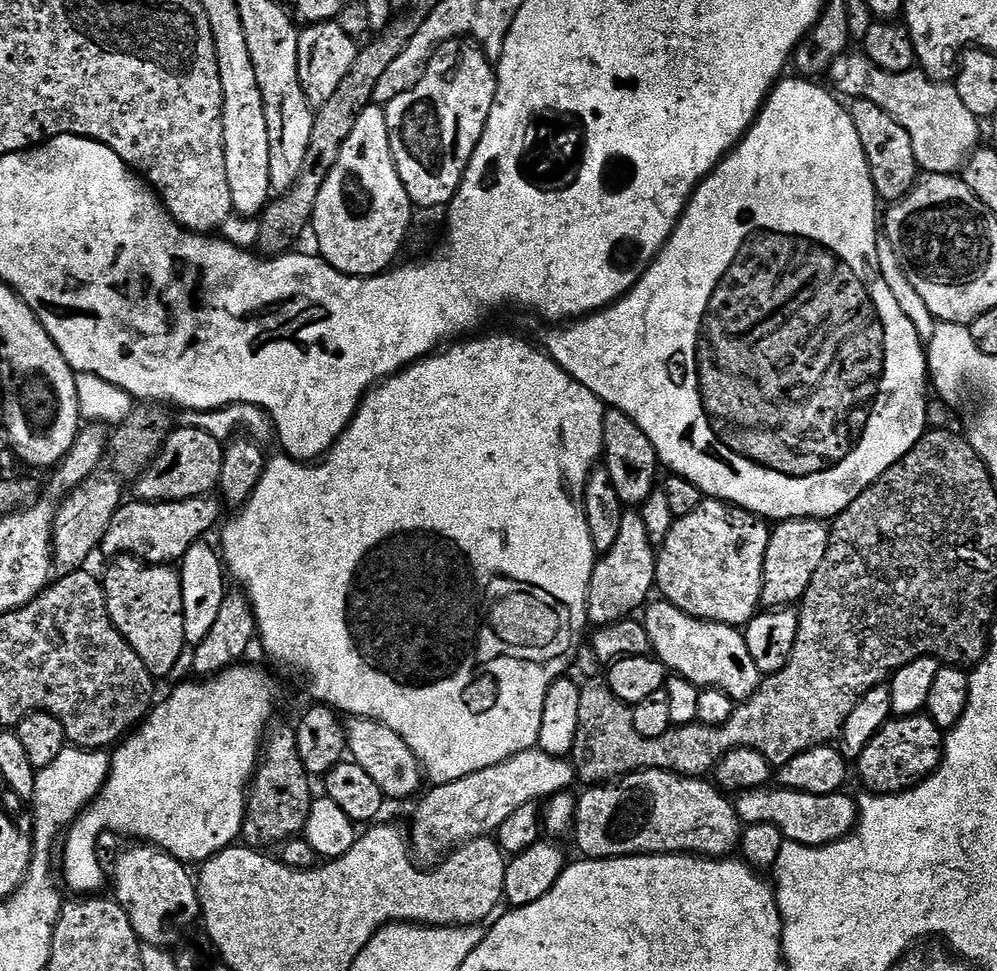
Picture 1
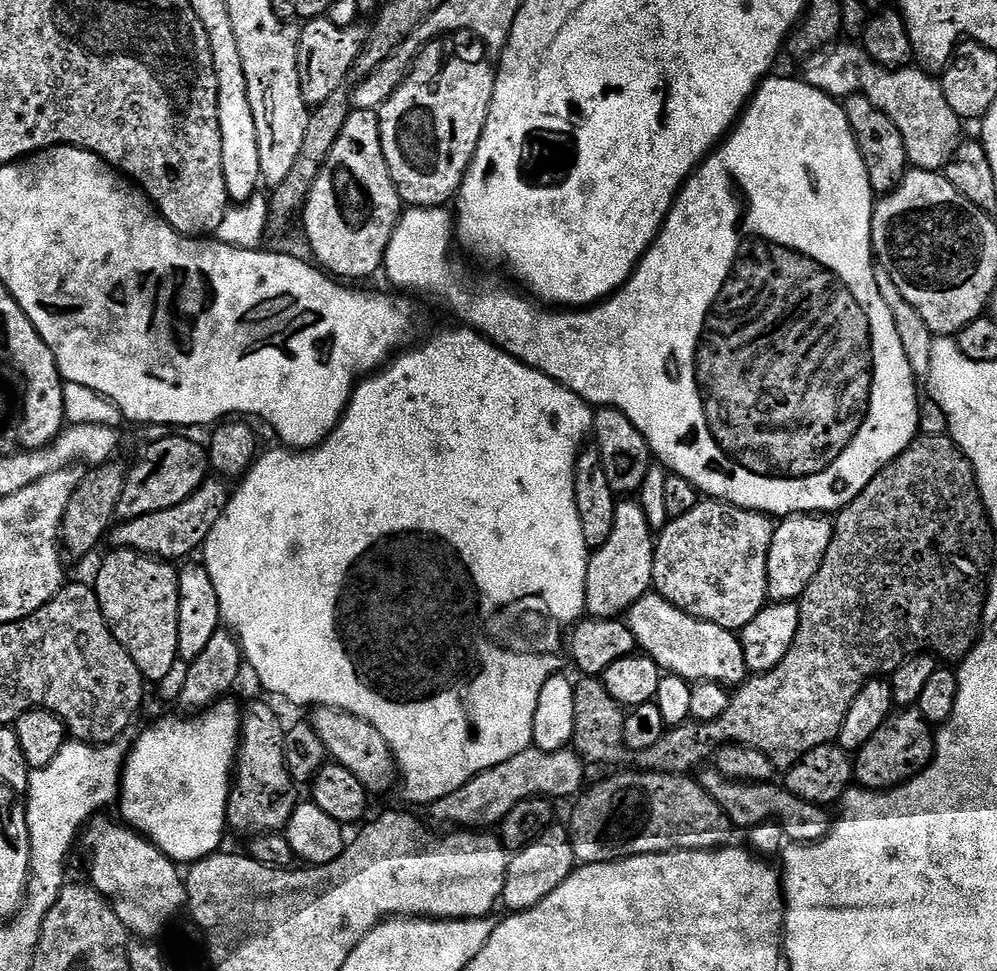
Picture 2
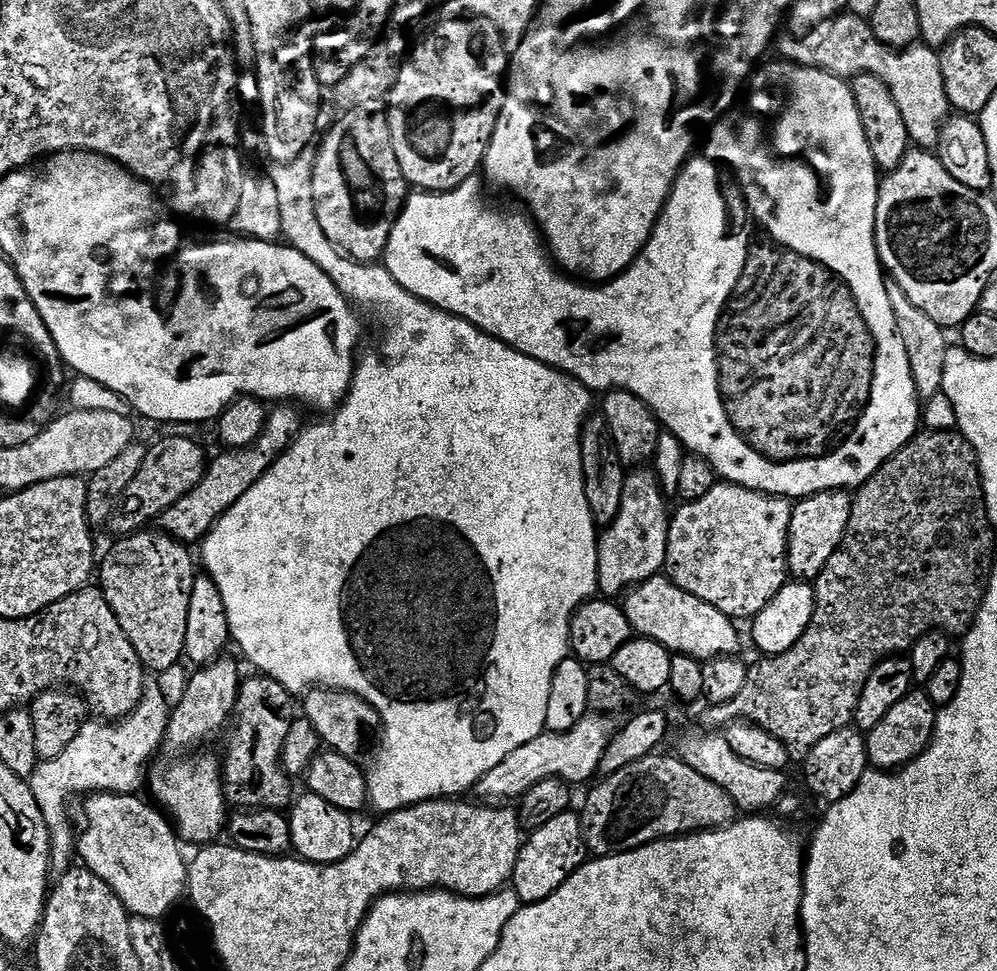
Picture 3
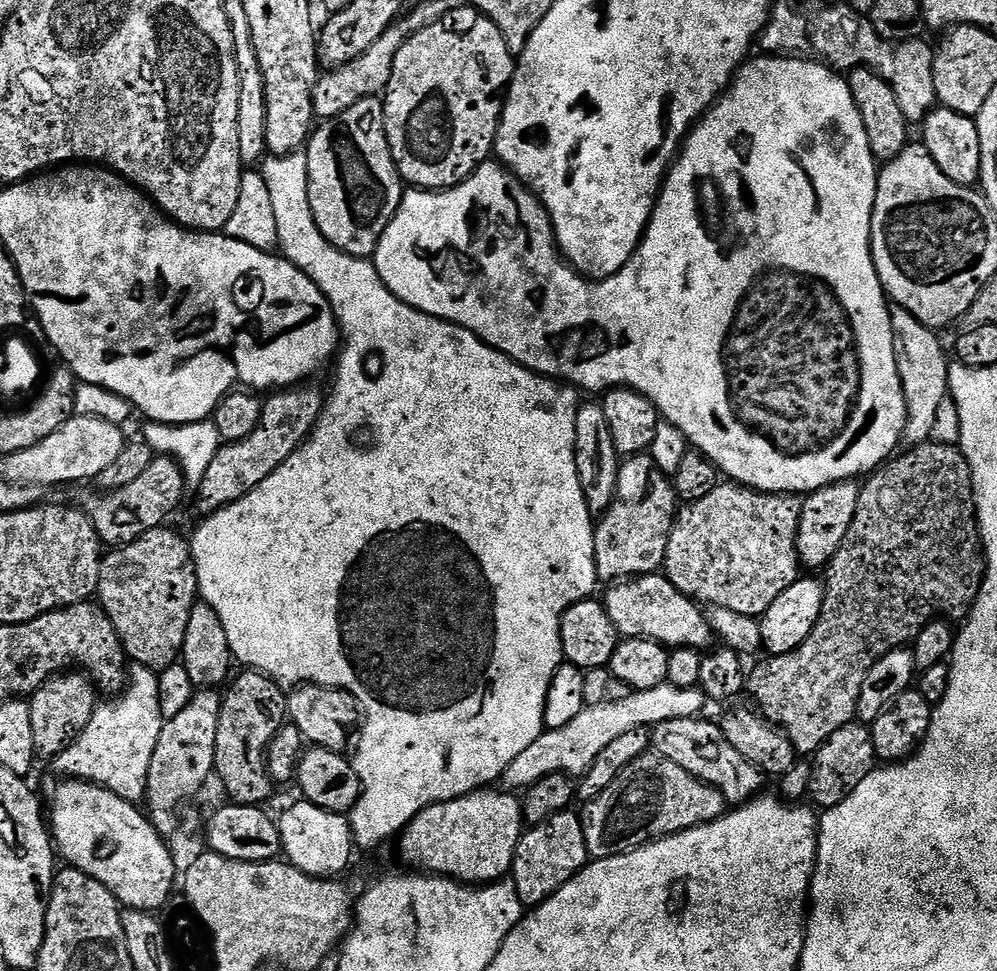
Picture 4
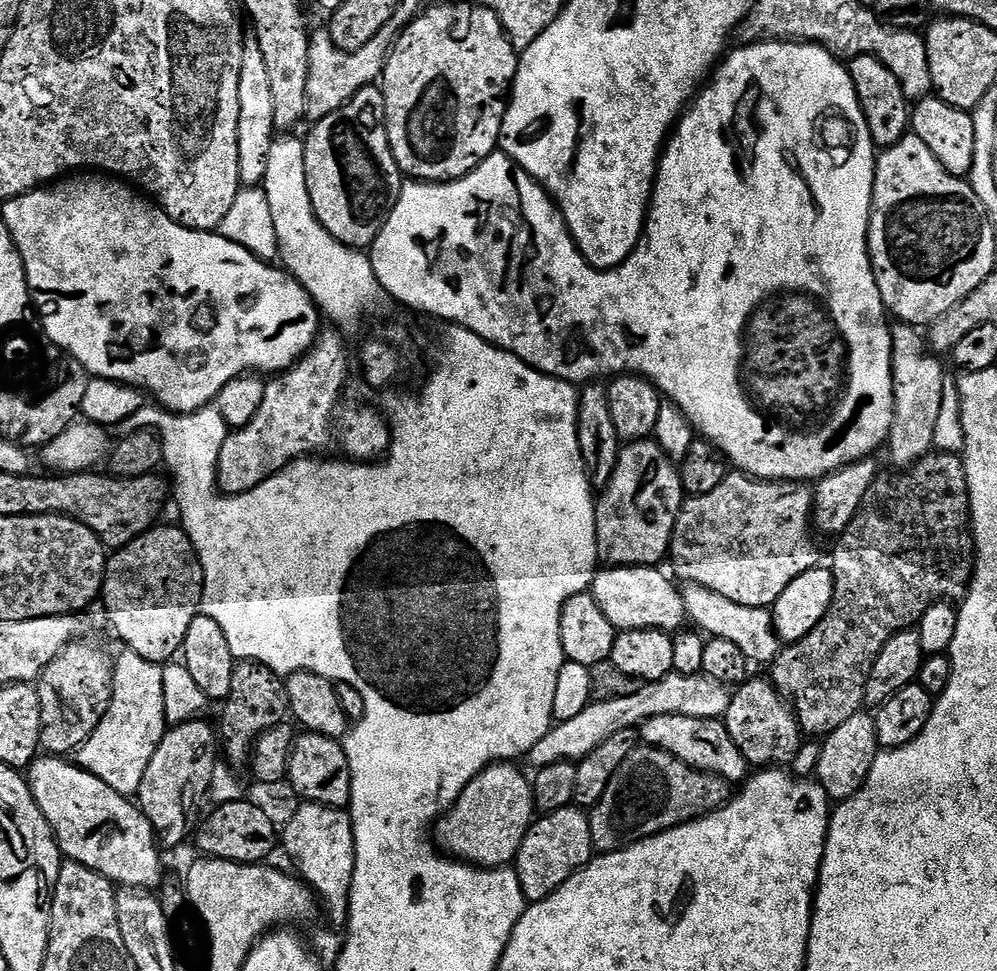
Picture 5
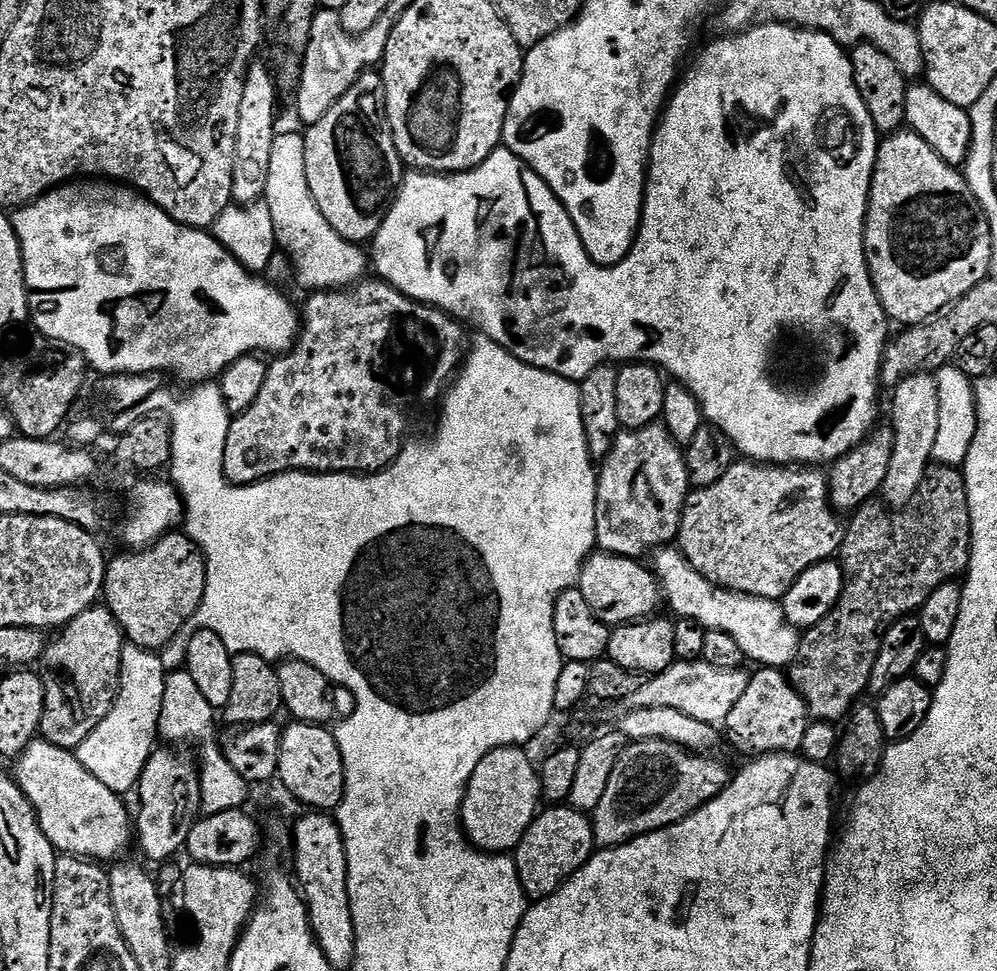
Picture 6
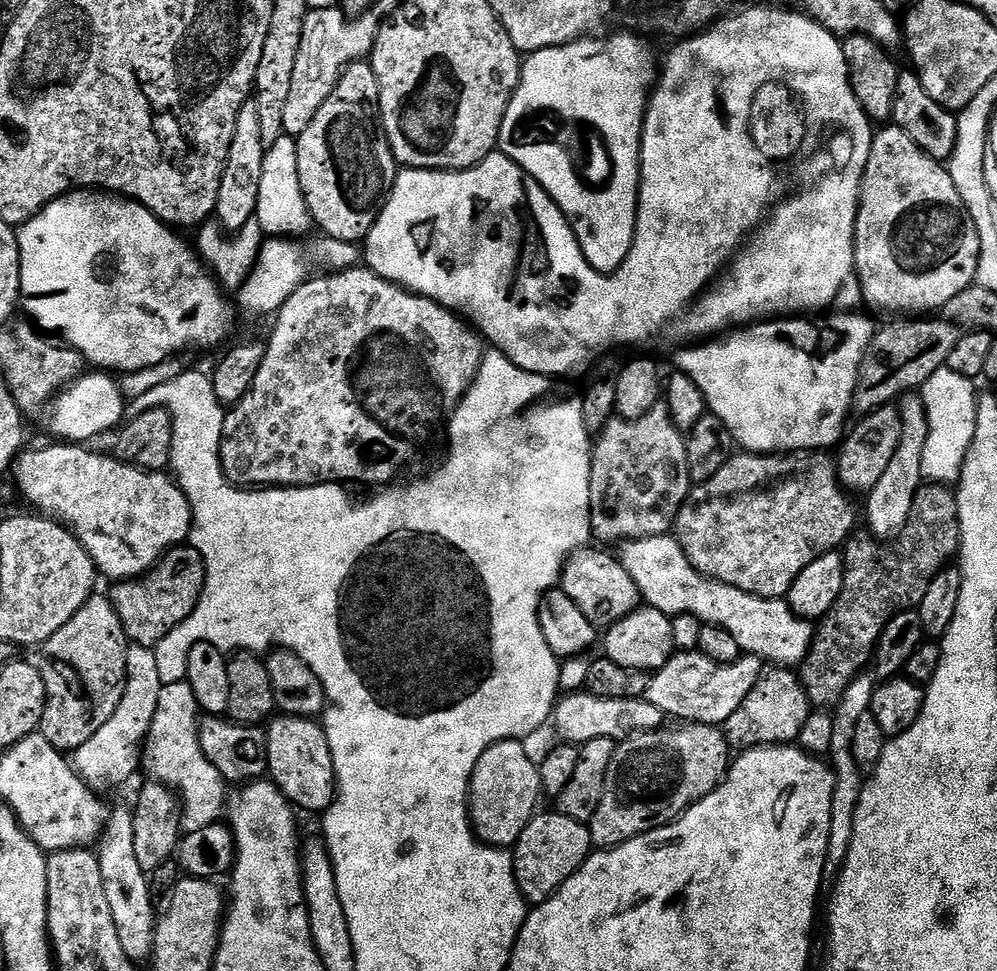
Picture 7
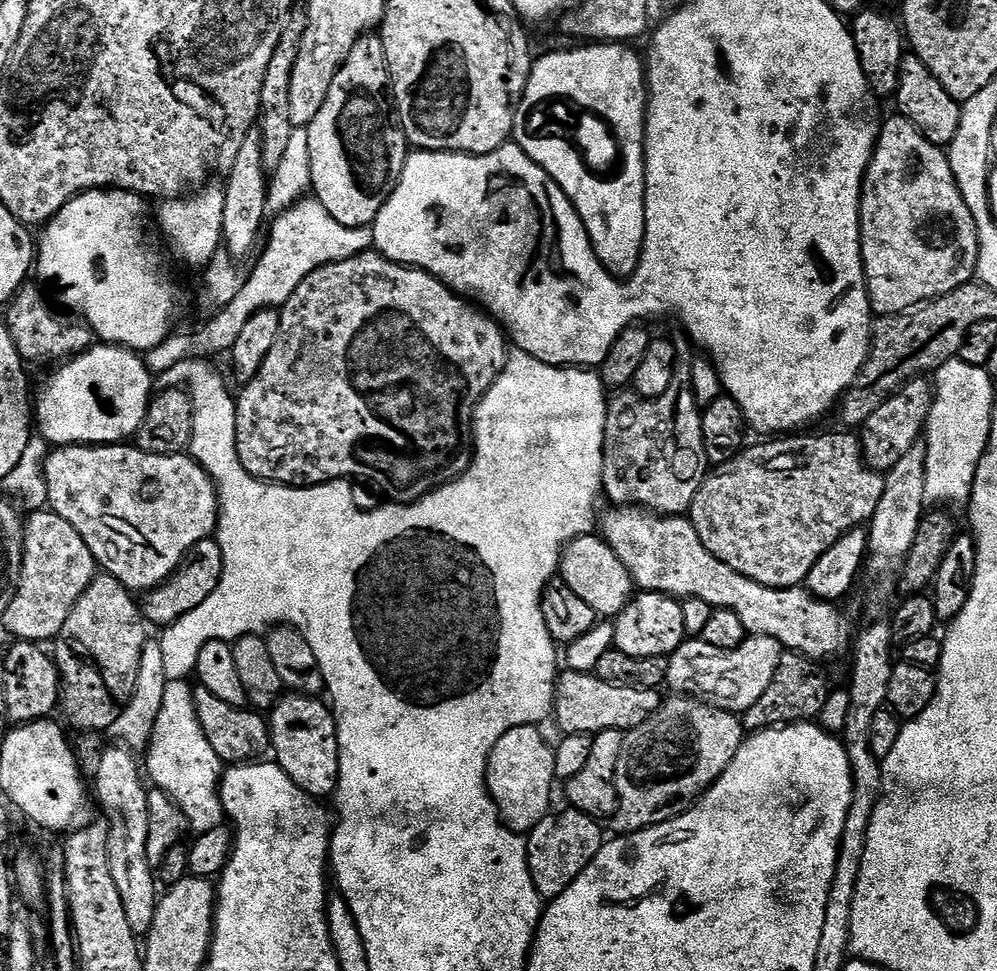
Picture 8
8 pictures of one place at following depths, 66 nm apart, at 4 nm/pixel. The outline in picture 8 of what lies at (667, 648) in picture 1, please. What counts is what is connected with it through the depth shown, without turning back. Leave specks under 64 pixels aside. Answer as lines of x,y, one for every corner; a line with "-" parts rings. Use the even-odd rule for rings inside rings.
596,534
579,536
568,543
563,556
560,557
558,576
562,583
574,590
574,594
578,594
582,602
588,603
590,610
594,610
600,618
619,616
634,595
631,574
618,558
618,554
614,554
607,540

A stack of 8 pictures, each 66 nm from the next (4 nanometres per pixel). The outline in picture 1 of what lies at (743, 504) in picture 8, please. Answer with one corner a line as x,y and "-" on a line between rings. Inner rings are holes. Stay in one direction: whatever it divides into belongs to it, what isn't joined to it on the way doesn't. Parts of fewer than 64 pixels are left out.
701,499
694,514
673,519
664,544
659,546
656,557
656,588
664,595
661,597
677,612
691,616
693,620
709,624
728,624
731,628
747,625
757,615
761,605
760,594
769,535
769,525
761,517
722,500

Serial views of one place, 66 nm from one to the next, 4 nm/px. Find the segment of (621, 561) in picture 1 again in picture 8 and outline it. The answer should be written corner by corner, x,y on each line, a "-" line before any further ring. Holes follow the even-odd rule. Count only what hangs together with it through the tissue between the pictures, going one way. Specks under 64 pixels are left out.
677,363
672,387
653,400
624,390
621,396
608,400
608,421
604,427
604,465
602,466
603,495
609,496
616,506
639,506
645,510
666,510
670,516
684,516
689,511
704,484
706,461
702,438
701,405
696,403
690,382
691,363

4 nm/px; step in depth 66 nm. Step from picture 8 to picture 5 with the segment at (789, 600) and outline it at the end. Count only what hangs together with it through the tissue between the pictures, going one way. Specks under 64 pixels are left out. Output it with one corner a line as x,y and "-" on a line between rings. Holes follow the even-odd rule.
697,584
687,585
682,592
684,605
688,611
688,620
696,623
695,627
709,637
726,638
726,642
734,642
742,654
753,665
771,665
782,651
782,641
772,625
772,614
767,608
754,606
738,606
738,602
730,602
730,598
722,598
722,594
714,594
714,590
706,590

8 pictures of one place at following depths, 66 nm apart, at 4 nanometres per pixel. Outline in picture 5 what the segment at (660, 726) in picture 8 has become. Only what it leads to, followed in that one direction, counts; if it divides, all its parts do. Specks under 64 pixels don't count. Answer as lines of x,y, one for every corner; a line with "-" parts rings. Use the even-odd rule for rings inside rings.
638,746
618,766
606,794
590,810
592,847
597,853
616,852
668,828
688,824
699,816
723,808
733,795
733,785
709,772
699,772
657,748

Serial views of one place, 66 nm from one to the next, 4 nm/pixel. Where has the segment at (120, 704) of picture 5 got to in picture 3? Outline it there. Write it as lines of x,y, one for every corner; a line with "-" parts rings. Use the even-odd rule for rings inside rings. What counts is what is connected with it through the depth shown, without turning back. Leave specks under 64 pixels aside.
155,682
145,683
144,697
132,713
115,722
85,722
74,742
70,742
70,746
66,746
58,758
40,760
33,768
30,787
37,813
48,827
50,868
53,873
63,874
73,867
78,852
74,832
72,836
72,828
68,825
68,799
71,796
83,797
85,794
102,792
118,796
139,793
140,783
143,780
145,783
152,754
160,744
162,746
165,743
169,715
170,705
166,698
162,698
162,690
158,690

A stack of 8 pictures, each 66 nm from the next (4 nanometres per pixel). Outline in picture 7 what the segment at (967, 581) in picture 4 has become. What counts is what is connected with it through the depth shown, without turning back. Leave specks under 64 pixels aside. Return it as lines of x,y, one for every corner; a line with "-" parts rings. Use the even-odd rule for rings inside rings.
935,482
929,483
921,487
920,493
916,496
916,510
912,513
912,519
899,536
891,542
881,542
876,538
853,539
847,545
849,548
848,552
846,551
844,589
838,602
829,610
828,615
823,617
821,624
824,625
821,628
819,625
812,648
802,665
804,685
817,705
839,705
840,699
844,697
850,684
862,675
868,663
871,661
873,663
876,645
880,643
884,625
897,612
919,609
922,598
926,598
926,590
930,590
930,582
934,582
936,575
943,568
949,567
950,562
955,561
952,560
955,556
957,559
962,545
960,542
960,507
956,497
957,493
951,487

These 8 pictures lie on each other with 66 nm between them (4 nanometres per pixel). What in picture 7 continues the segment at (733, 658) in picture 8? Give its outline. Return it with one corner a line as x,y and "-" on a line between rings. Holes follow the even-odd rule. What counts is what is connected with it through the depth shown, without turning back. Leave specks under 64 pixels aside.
677,651
653,675
646,698
658,706
669,717
681,716
684,722
723,725
746,702
762,675
761,657
751,654
741,655
734,664
722,664
705,652

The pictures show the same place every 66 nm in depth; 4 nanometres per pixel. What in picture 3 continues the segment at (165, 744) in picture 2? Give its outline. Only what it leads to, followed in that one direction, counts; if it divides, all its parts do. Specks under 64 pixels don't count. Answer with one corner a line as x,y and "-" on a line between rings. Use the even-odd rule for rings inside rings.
196,756
193,758
193,760
180,760
177,762
177,764
172,764
169,766
169,768
164,768
161,770
161,772
153,771
150,776
150,784
152,780
152,792
154,795
157,796
158,799
160,799
159,807
163,809
165,813
170,817
171,823
174,825
175,831
178,833
179,839
181,841
189,840
190,843
196,844
195,846
207,846
213,841
217,839
216,836
221,831
222,833
225,831
226,828
226,815
224,816
224,803
226,804
226,797
224,794
224,785
222,783
222,764
219,759
216,760
212,756

